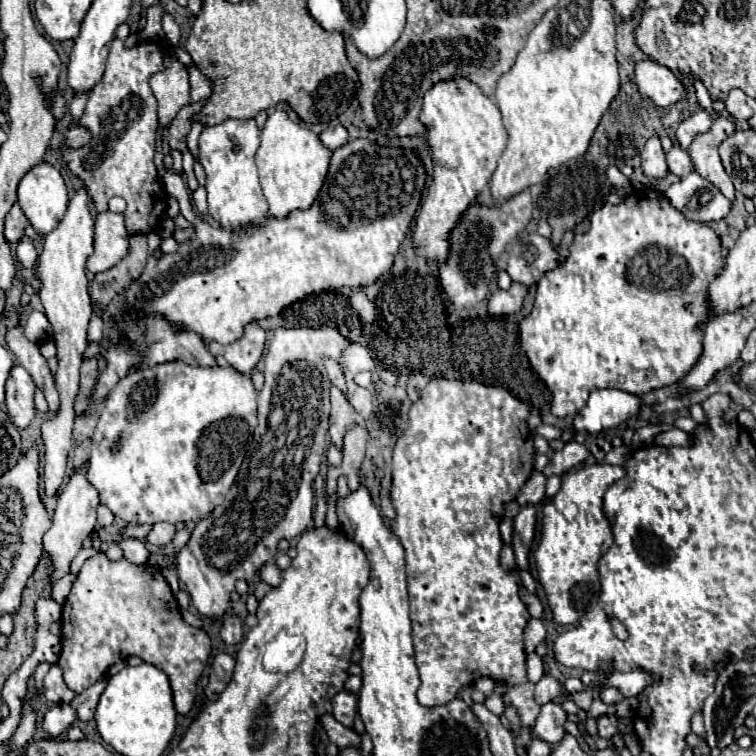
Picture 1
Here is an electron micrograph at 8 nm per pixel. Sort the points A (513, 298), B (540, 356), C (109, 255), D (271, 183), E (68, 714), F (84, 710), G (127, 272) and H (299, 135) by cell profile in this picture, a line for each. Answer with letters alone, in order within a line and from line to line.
A
B
C
D H
E
F
G

